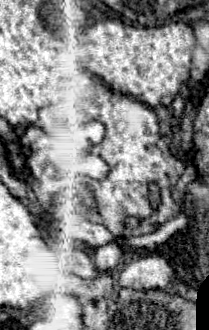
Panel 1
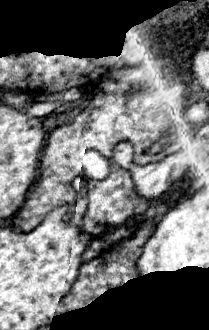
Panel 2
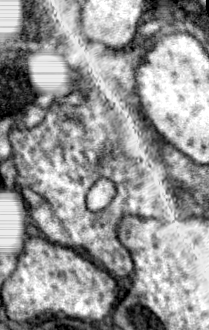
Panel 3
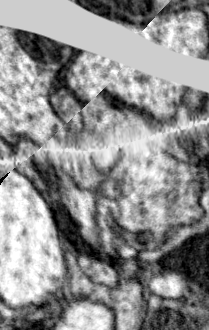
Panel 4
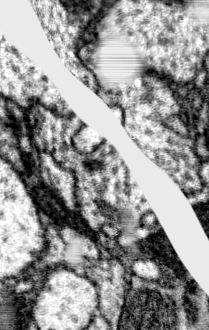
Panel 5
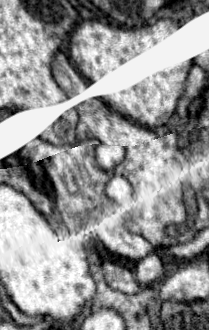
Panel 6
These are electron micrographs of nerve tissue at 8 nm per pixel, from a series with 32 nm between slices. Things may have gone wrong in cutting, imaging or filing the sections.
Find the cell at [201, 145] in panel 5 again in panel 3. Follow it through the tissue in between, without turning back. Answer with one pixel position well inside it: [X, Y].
[7, 172]

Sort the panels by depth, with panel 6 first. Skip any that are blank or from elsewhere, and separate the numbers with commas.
6, 1, 2, 4, 5, 3

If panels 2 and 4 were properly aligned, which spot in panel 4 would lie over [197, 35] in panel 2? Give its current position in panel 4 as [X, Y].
[206, 280]

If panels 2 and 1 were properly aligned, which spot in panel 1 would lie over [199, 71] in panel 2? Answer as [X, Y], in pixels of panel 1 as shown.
[144, 265]

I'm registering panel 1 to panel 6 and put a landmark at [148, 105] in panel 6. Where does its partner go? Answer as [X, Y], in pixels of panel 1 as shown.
[149, 84]

